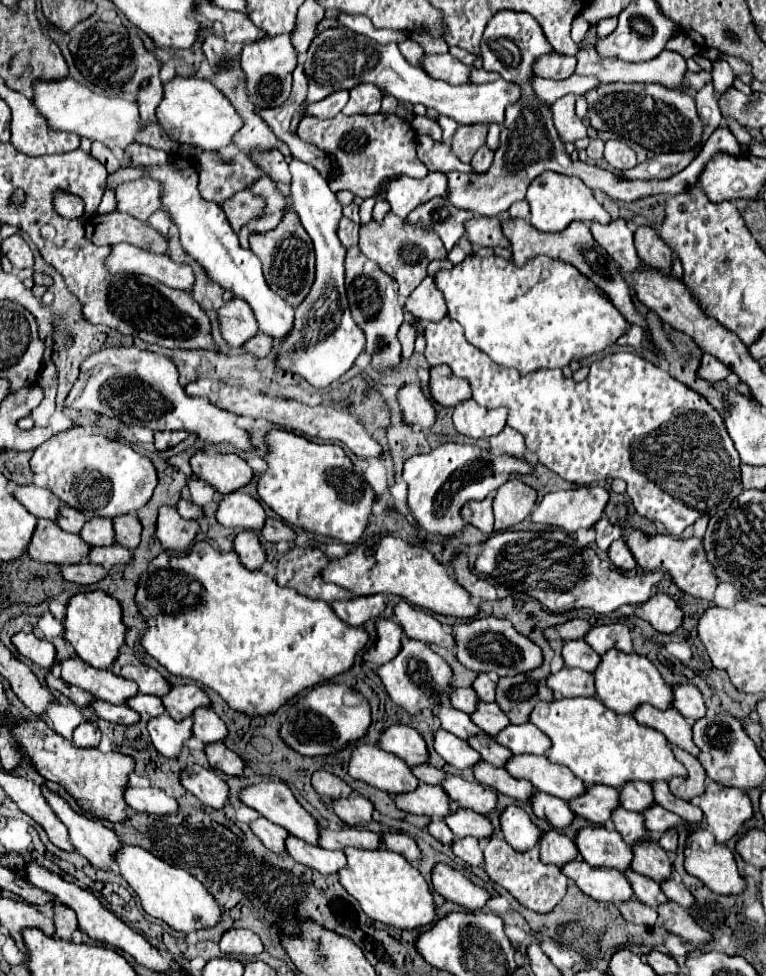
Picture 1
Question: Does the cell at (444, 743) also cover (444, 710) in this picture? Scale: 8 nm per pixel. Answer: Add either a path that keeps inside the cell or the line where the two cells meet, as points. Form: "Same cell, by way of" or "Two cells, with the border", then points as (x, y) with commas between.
Two cells, with the border (438, 725), (441, 728), (444, 728), (445, 730), (451, 732), (451, 734), (455, 734), (456, 737), (462, 738), (463, 740), (467, 740)

